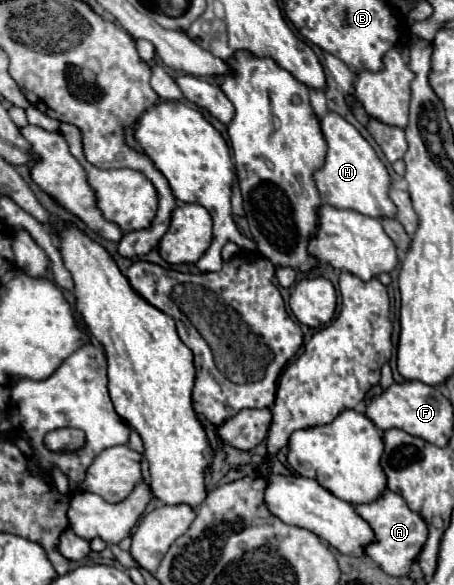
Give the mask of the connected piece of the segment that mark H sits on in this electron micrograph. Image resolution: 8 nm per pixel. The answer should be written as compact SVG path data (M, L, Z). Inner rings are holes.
M327 111L323 117L319 117L319 125L327 141L325 165L313 173L321 201L337 209L353 209L375 219L395 217L393 203L387 195L391 183L389 173L377 157L375 149L367 143L367 139L351 123L347 123L341 115L333 111Z

